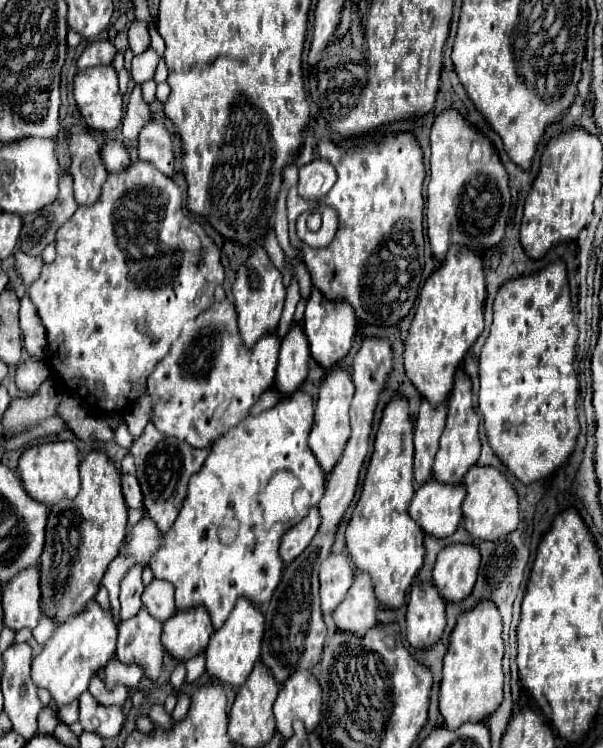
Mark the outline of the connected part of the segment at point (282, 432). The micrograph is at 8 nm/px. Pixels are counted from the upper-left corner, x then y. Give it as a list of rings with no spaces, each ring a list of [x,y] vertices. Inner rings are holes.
[[[298,391],[292,397],[278,401],[278,405],[274,405],[274,409],[270,409],[268,413],[248,417],[246,421],[232,427],[228,433],[224,433],[214,441],[206,465],[190,479],[188,495],[174,525],[162,537],[160,549],[150,559],[150,567],[156,579],[174,585],[176,611],[188,611],[198,605],[204,605],[210,613],[214,629],[220,629],[240,597],[246,597],[258,607],[264,607],[264,603],[270,601],[274,589],[278,587],[278,581],[282,579],[284,569],[284,563],[278,555],[280,537],[286,533],[290,523],[276,523],[272,525],[272,529],[264,529],[258,497],[278,469],[290,469],[302,483],[302,489],[296,491],[294,495],[294,507],[300,509],[302,515],[306,515],[310,507],[318,505],[318,501],[324,495],[326,479],[308,447],[312,417],[314,417],[312,397],[304,391]]]

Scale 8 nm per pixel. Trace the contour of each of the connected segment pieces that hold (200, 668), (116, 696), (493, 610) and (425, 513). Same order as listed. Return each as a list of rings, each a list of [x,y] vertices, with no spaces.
[[[196,655],[194,659],[186,661],[186,683],[194,683],[204,673],[204,655]]]
[[[94,677],[94,679],[92,679],[92,683],[90,683],[90,693],[98,699],[100,705],[106,705],[106,707],[122,707],[122,705],[126,703],[128,695],[130,695],[128,689],[126,689],[126,685],[118,685],[116,689],[108,691],[108,689],[104,687],[104,683],[102,683],[100,677]]]
[[[482,601],[472,611],[458,617],[458,623],[450,635],[440,683],[440,713],[446,727],[458,729],[468,721],[484,721],[498,709],[498,705],[502,703],[504,687],[502,655],[502,617],[494,603]]]
[[[432,479],[416,489],[410,503],[410,517],[426,535],[436,539],[450,537],[462,519],[462,497],[466,497],[462,485],[446,485]]]

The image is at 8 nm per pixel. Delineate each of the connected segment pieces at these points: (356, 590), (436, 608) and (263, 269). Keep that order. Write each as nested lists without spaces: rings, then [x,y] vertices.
[[[358,573],[346,599],[338,605],[338,609],[332,613],[336,631],[342,633],[354,633],[356,637],[364,637],[364,633],[372,627],[376,627],[376,613],[378,613],[378,601],[374,597],[372,581],[366,573]]]
[[[414,583],[406,611],[406,625],[406,637],[414,649],[430,649],[440,641],[446,627],[446,613],[444,601],[434,585]]]
[[[256,247],[254,253],[246,259],[246,263],[242,263],[242,267],[238,269],[238,277],[232,287],[232,299],[238,311],[238,327],[246,347],[254,347],[260,337],[274,333],[278,329],[286,289],[282,283],[282,273],[274,267],[274,263],[268,259],[262,247]]]

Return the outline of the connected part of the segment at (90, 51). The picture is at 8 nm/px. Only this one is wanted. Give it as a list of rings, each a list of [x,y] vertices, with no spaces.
[[[104,39],[104,41],[92,41],[80,55],[78,59],[78,69],[86,69],[86,67],[94,67],[94,65],[110,65],[114,59],[116,47],[112,41]]]

